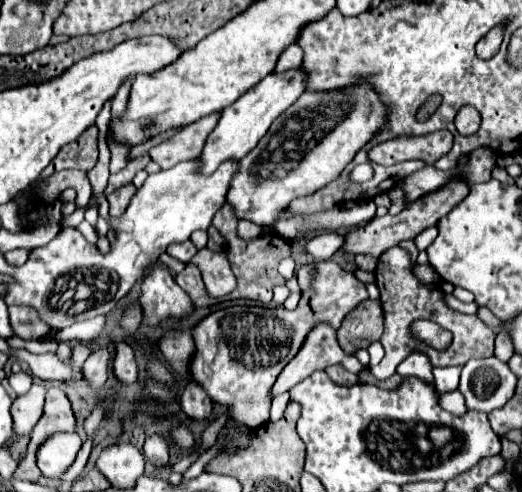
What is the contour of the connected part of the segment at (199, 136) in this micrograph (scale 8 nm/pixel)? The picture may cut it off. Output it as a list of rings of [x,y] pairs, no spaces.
[[[213,112],[211,116],[205,116],[203,120],[197,120],[177,132],[173,138],[161,142],[159,146],[149,150],[149,156],[153,162],[157,162],[161,168],[173,168],[175,164],[183,160],[197,158],[203,150],[203,144],[211,130],[215,128],[219,120],[219,112]]]

